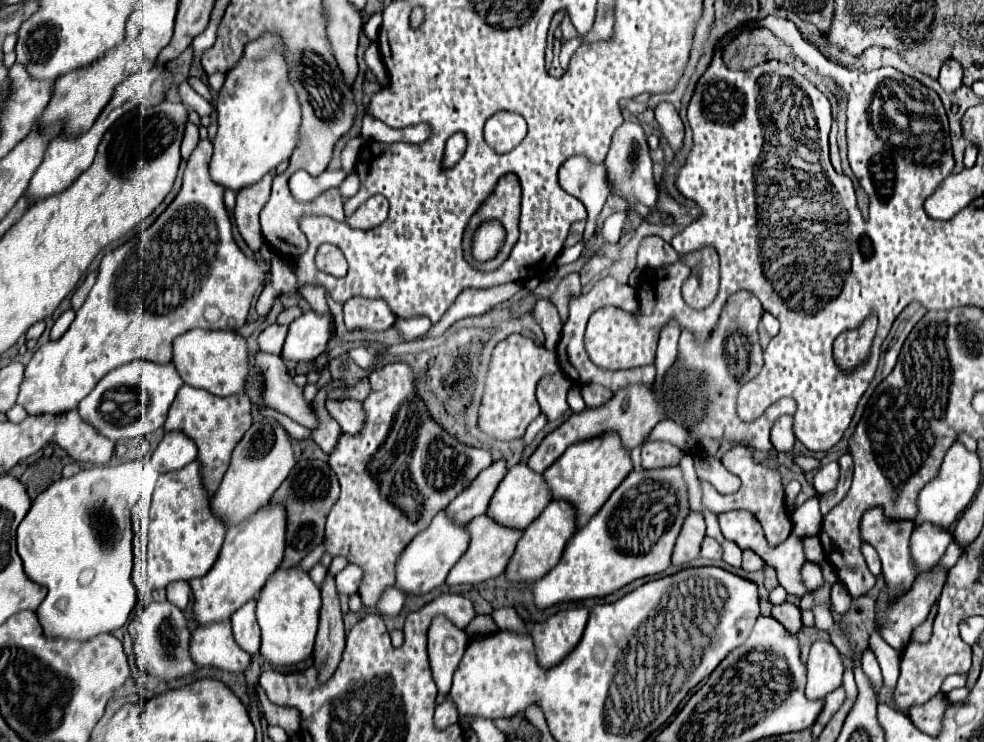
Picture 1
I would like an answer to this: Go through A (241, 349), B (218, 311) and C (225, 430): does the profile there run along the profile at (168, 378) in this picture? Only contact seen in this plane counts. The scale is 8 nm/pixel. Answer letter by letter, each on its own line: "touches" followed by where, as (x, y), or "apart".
A: touches (177, 372)
B: touches (116, 368)
C: touches (171, 405)

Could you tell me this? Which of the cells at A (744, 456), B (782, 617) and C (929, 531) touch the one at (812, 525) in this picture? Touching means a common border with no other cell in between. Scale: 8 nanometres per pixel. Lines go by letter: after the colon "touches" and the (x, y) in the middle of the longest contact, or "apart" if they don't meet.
A: touches (791, 524)
B: apart
C: apart

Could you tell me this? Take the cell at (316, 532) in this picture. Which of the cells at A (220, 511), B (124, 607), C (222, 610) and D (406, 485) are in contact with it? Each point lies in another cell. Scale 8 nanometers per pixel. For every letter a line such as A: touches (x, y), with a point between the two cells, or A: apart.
A: touches (281, 483)
B: apart
C: touches (285, 530)
D: touches (335, 501)

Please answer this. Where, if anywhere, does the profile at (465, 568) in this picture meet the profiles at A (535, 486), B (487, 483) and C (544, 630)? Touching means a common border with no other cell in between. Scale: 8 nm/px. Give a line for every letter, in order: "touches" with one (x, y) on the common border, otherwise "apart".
A: touches (502, 524)
B: touches (474, 518)
C: apart

